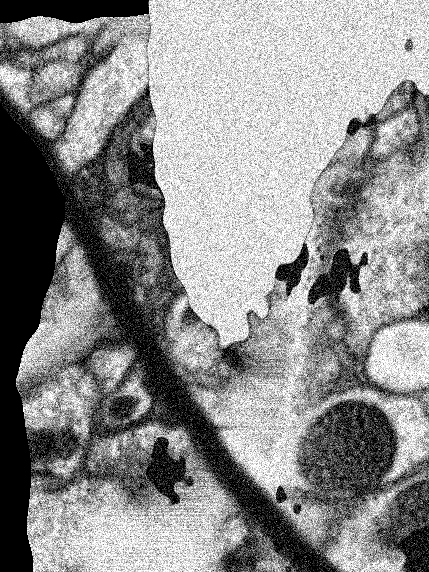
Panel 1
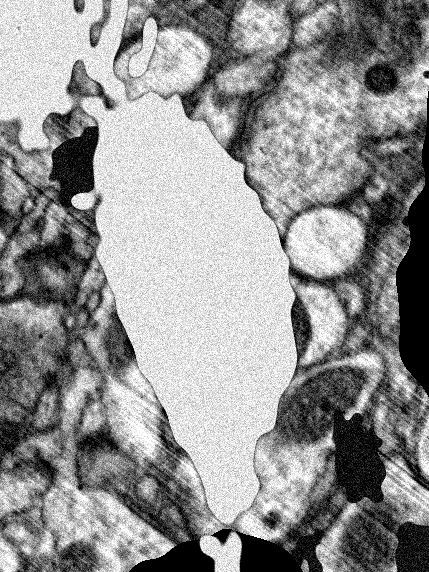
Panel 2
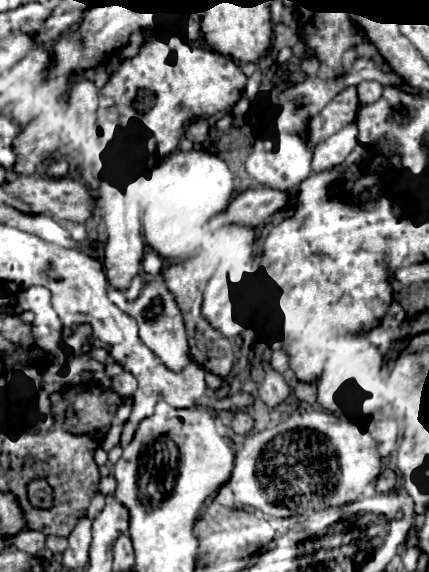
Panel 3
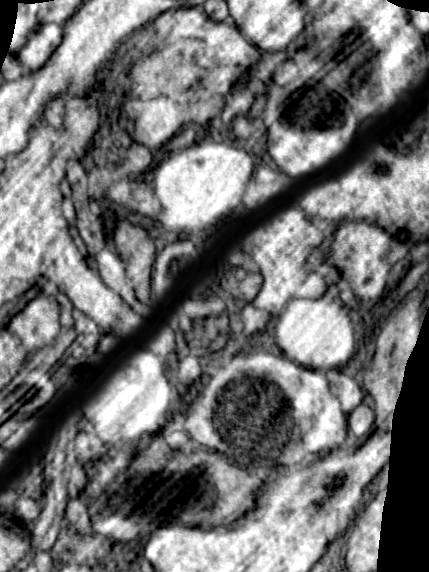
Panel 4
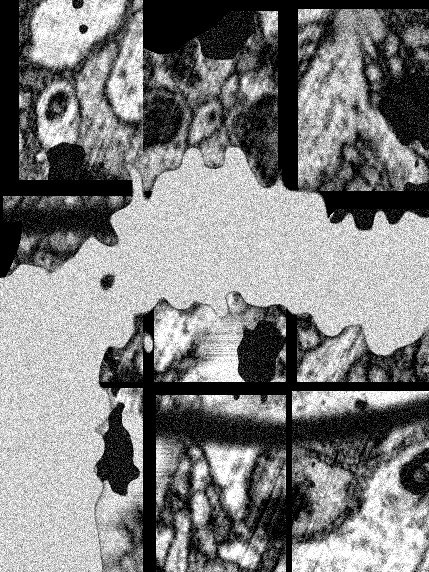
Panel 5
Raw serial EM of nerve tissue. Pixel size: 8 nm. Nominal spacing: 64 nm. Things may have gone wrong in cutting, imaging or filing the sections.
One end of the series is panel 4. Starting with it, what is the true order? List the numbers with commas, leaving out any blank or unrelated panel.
4, 5, 1, 2, 3

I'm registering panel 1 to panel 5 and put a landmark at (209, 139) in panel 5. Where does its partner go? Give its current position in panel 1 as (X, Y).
(398, 115)

